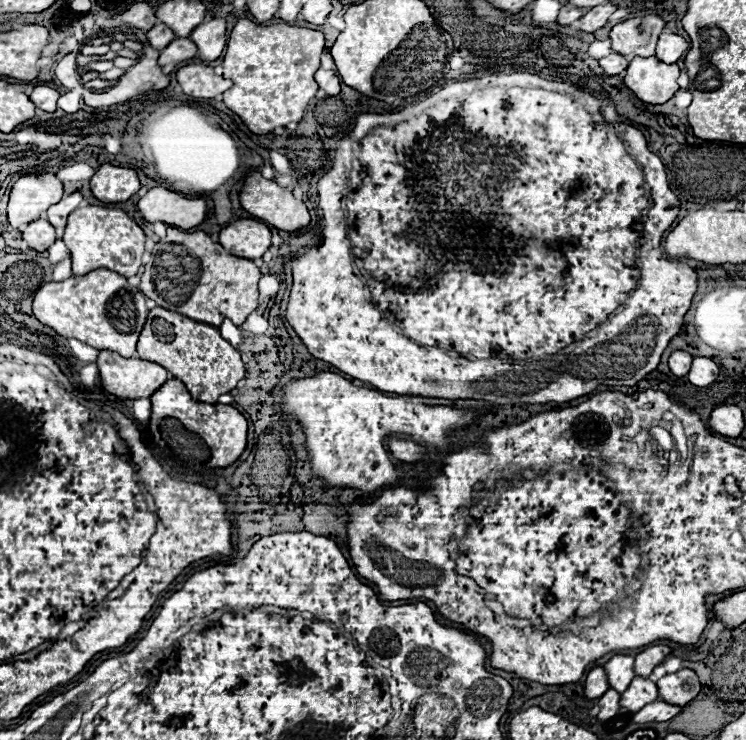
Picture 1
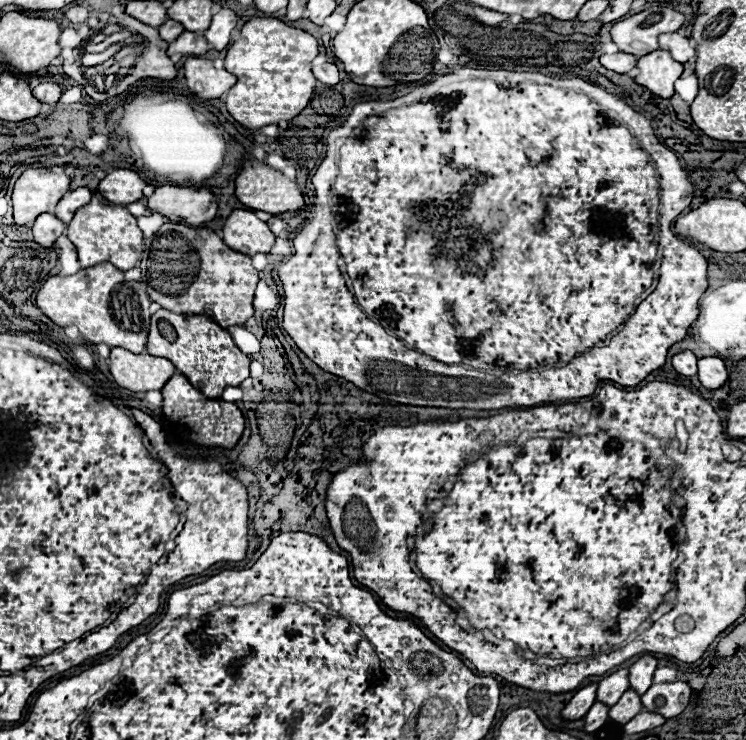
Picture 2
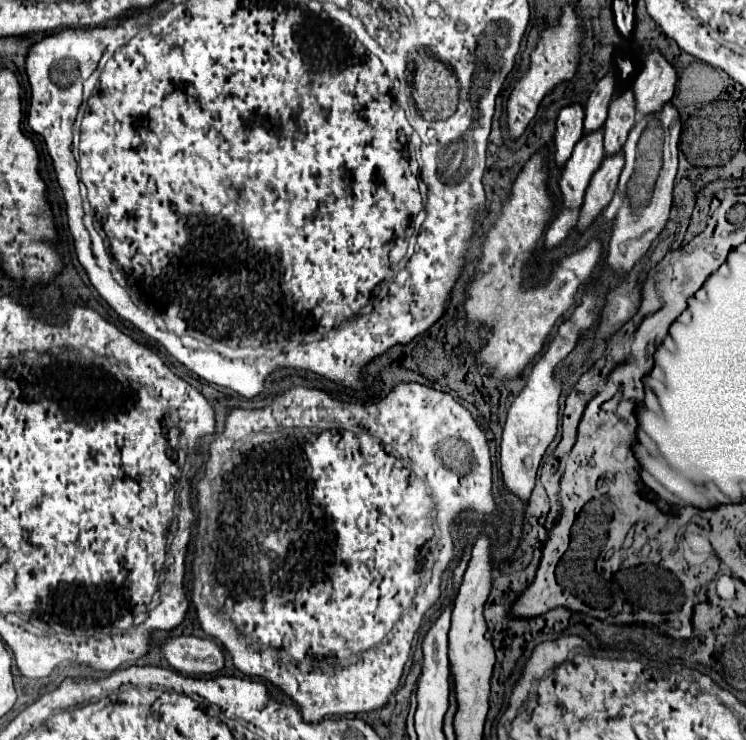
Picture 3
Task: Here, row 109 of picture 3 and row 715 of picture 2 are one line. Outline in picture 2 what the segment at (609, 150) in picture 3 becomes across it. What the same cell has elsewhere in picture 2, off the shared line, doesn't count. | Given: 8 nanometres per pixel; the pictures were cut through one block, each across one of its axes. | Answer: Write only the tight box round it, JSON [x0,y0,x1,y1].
[610,690,642,724]

